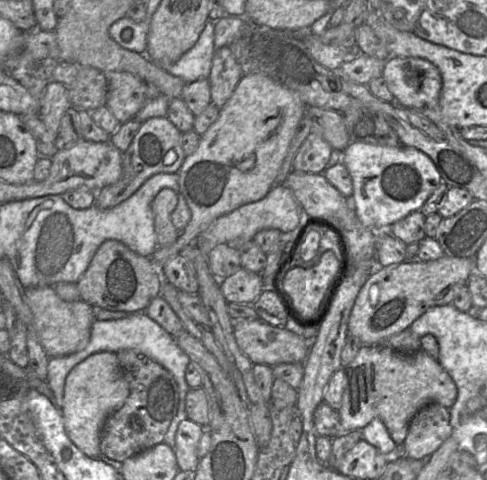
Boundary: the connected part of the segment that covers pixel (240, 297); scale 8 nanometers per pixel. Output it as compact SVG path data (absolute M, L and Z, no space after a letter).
M242 267L230 276L218 280L227 303L252 304L264 290L261 273L254 273Z

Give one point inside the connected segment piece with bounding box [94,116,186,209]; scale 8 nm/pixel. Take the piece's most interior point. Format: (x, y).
(156, 148)

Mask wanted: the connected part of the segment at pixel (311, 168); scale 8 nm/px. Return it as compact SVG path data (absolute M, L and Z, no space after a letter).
M310 132L303 141L292 163L292 170L323 173L332 153L332 147L319 134Z

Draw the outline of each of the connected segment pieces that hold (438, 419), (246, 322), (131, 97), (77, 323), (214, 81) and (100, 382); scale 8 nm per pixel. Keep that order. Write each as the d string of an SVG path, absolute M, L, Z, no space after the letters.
M435 402L428 403L409 423L401 446L403 456L410 459L427 457L451 435L449 409Z
M240 319L233 323L233 334L239 349L253 364L273 367L281 363L303 363L309 348L307 340L284 326L272 326L261 319Z
M129 72L109 74L106 106L119 122L134 118L146 101L144 81Z
M50 286L28 288L25 293L33 314L38 340L48 357L70 355L87 346L90 340L91 326L96 320L90 304L82 300L65 301Z
M223 46L217 49L209 76L211 102L222 109L243 76L242 69L230 47Z
M115 352L92 354L69 372L64 386L63 424L68 437L86 456L92 459L102 456L100 439L103 426L108 417L124 405L129 393L129 385Z

